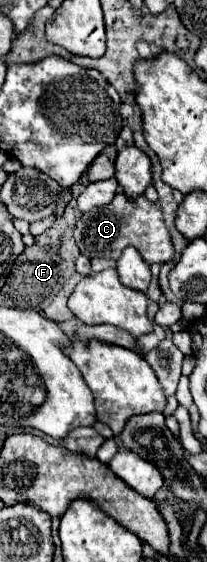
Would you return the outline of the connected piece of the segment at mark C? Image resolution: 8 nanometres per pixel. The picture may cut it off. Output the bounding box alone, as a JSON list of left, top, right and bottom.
[75,193,175,263]

